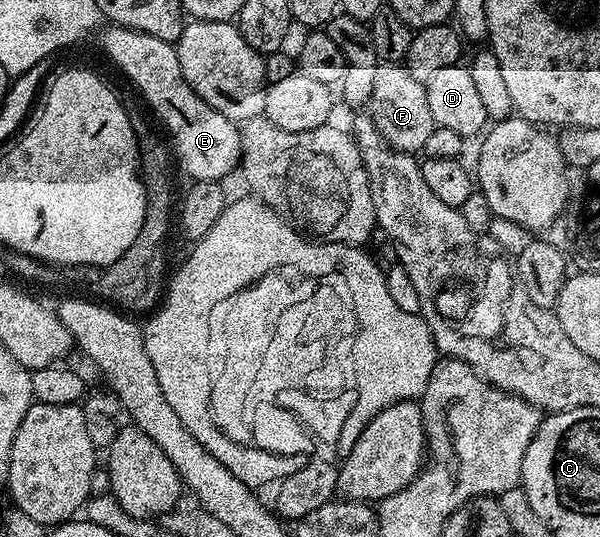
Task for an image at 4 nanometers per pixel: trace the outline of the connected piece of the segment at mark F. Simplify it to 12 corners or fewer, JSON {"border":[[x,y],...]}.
{"border":[[377,67],[368,117],[394,150],[425,151],[435,128],[425,81]]}

